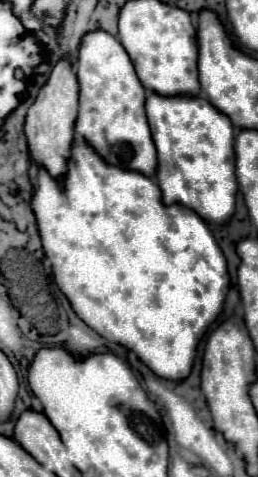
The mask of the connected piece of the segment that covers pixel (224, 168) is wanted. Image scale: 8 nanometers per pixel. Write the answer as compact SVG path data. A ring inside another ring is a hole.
M154 91L146 97L146 115L158 151L156 181L162 191L162 203L180 203L190 207L204 221L228 221L234 213L238 189L234 175L232 121L206 99L192 95L164 97Z

